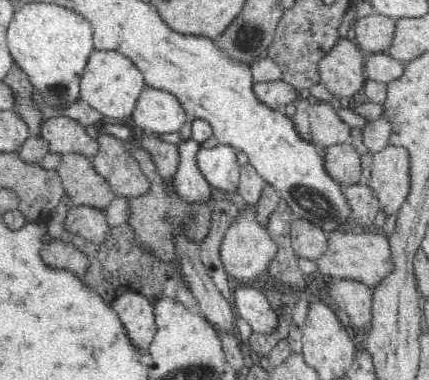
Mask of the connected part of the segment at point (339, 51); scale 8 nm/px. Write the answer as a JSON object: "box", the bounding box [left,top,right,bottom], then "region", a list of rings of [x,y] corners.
{"box":[318,38,368,103],"region":[[[347,38],[336,39],[335,47],[318,62],[320,83],[347,103],[364,87],[368,78],[365,69],[364,52]]]}

